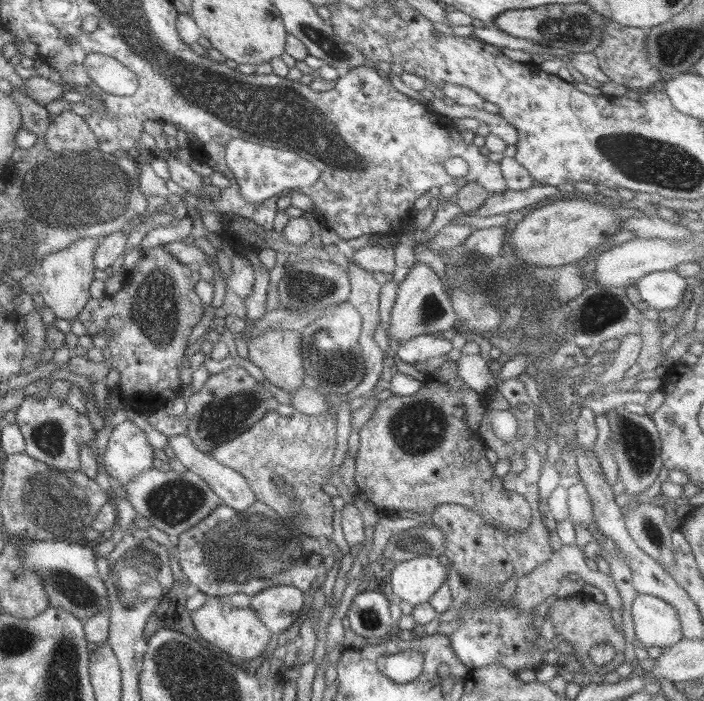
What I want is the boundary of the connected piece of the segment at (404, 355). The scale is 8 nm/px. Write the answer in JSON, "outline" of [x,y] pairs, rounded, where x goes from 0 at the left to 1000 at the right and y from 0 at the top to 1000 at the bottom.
{"outline":[[[595,478],[587,479],[575,488],[570,488],[563,495],[563,508],[575,516],[592,522],[597,518],[618,511],[618,508],[629,508],[641,499],[641,489],[638,485],[629,484],[624,478]]]}

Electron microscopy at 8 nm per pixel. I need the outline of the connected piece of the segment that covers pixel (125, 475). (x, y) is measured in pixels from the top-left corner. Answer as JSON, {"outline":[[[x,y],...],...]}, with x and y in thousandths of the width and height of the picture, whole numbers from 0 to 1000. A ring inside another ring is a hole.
{"outline":[[[175,601],[155,619],[146,663],[152,678],[173,693],[206,670],[217,670],[216,638],[203,615],[186,601]]]}

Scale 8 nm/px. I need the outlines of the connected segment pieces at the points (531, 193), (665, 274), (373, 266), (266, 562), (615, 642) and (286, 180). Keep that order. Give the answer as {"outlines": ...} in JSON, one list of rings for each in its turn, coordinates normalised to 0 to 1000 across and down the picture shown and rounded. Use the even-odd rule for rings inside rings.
{"outlines":[[[[757,262],[746,271],[717,271],[706,277],[693,277],[689,287],[675,301],[666,301],[663,308],[700,308],[703,305],[719,305],[729,300],[740,300],[746,294],[754,294],[766,285],[777,282],[797,282],[798,272],[790,267]]],[[[956,384],[919,389],[901,411],[916,437],[935,445],[959,439],[976,417],[974,398]]],[[[536,348],[518,350],[501,357],[500,365],[493,368],[496,377],[503,377],[511,385],[518,385],[521,389],[540,388],[545,392],[560,384],[558,374],[558,352],[538,351]]],[[[366,715],[342,730],[311,719],[293,739],[257,759],[247,773],[250,799],[264,830],[294,852],[324,853],[327,847],[337,847],[337,845],[357,850],[393,835],[415,836],[433,845],[439,842],[450,816],[449,810],[457,805],[456,799],[459,799],[453,793],[450,770],[425,760],[425,756],[412,749],[408,740],[399,740],[399,736],[381,730],[378,723]]],[[[822,845],[813,852],[790,854],[780,864],[778,874],[776,876],[783,883],[786,902],[794,904],[798,913],[803,913],[803,916],[811,920],[811,924],[814,924],[813,933],[825,944],[827,953],[831,953],[837,959],[847,959],[851,963],[874,956],[876,949],[886,944],[885,930],[888,914],[885,902],[882,894],[878,899],[871,894],[865,872],[865,867],[859,862],[848,862],[834,847]],[[849,919],[862,919],[871,923],[874,930],[868,943],[859,946],[859,949],[854,949],[854,951],[839,946],[839,940],[834,936],[834,930]]],[[[337,197],[320,205],[317,228],[322,243],[331,248],[334,262],[339,265],[339,280],[357,291],[393,278],[408,268],[419,272],[425,267],[442,265],[453,252],[453,243],[416,215],[396,214]]]]}

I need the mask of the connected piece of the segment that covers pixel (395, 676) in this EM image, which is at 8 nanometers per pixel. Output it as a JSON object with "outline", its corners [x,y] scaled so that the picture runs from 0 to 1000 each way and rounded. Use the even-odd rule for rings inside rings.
{"outline":[[[572,926],[568,932],[538,936],[533,951],[558,973],[575,976],[595,964],[599,950],[598,932],[587,926]]]}

